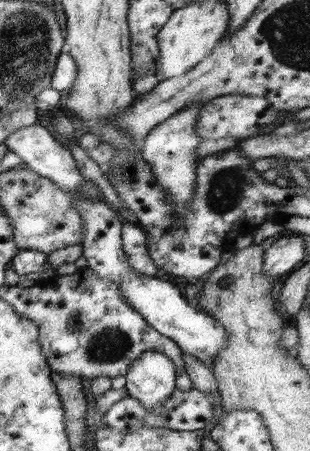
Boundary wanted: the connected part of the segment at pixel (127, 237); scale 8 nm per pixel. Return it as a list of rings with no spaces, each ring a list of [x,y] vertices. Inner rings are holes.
[[[125,222],[121,227],[121,238],[123,242],[122,252],[127,258],[132,272],[155,278],[159,274],[159,270],[150,258],[145,231],[137,224]]]

